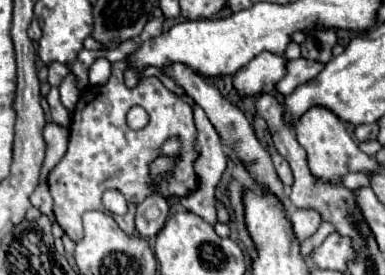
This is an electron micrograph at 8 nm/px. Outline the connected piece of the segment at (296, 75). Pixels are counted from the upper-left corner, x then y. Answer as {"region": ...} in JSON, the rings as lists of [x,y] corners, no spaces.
{"region":[[[303,57],[289,61],[287,75],[277,83],[277,91],[283,95],[291,95],[297,85],[315,79],[323,71],[323,67],[325,67],[325,63],[303,59]]]}

